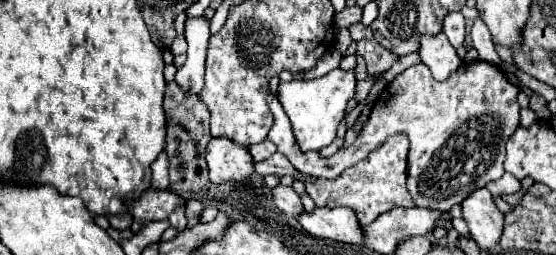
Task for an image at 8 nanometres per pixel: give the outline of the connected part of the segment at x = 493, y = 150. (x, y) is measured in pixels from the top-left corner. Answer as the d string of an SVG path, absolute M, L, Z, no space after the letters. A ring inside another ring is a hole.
M485 61L463 63L463 67L445 83L433 81L429 67L419 63L399 73L381 91L367 125L349 149L337 151L333 157L321 157L317 151L301 151L291 131L291 123L273 93L269 93L269 109L274 118L269 141L275 143L279 153L283 153L295 169L307 175L337 179L341 171L365 159L389 137L403 133L411 141L407 189L415 207L449 211L453 205L463 203L473 191L483 189L489 181L495 181L505 173L505 143L519 127L521 107L517 103L517 93L517 87L507 81L505 73Z

